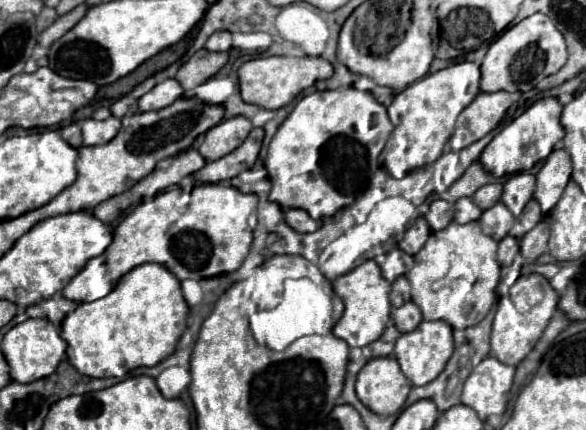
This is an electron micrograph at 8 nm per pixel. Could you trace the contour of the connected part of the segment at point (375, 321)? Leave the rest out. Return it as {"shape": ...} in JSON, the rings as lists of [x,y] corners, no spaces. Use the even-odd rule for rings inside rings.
{"shape":[[[366,260],[360,266],[356,266],[354,270],[350,270],[348,274],[344,274],[342,278],[334,280],[334,292],[344,300],[344,314],[338,320],[338,324],[334,326],[334,336],[342,338],[348,346],[368,346],[370,342],[378,340],[390,320],[390,300],[388,300],[388,292],[390,292],[390,282],[384,280],[378,264],[374,260]]]}

